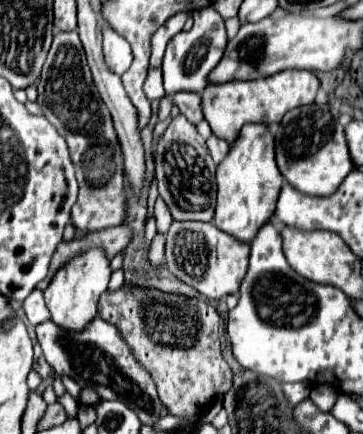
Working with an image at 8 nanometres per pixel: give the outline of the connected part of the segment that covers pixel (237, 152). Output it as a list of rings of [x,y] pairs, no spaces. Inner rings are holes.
[[[251,123],[241,131],[237,143],[231,145],[225,161],[217,165],[217,207],[213,225],[237,241],[251,243],[257,231],[273,217],[281,183],[283,177],[275,163],[273,135],[269,127],[257,127]]]

